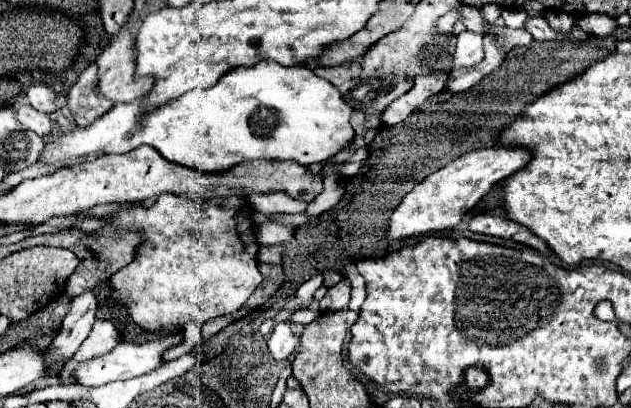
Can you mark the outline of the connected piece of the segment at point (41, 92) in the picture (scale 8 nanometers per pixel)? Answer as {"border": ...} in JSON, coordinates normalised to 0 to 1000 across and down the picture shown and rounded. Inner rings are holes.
{"border":[[[48,208],[44,223],[44,252],[57,267],[57,272],[67,272],[67,277],[86,277],[92,272],[89,252],[82,243],[89,243],[89,228],[82,218],[76,218],[73,208]]]}

